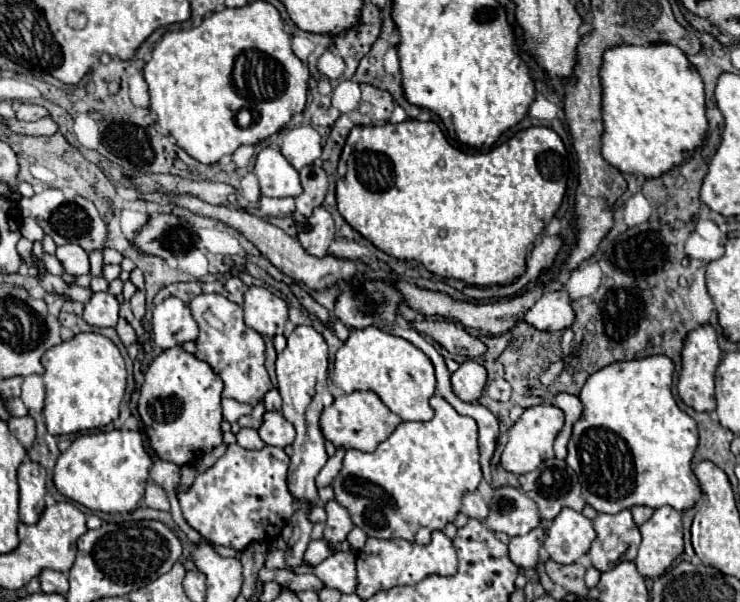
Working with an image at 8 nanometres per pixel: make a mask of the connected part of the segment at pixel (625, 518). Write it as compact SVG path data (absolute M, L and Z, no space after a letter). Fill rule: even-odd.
M629 510L599 514L593 524L597 538L591 544L589 558L595 568L607 572L621 560L633 560L637 556L641 536Z

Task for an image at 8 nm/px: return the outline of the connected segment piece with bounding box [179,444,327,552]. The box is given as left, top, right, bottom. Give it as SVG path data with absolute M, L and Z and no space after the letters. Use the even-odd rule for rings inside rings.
M231 444L215 466L195 478L193 488L187 494L179 494L185 520L203 538L237 552L245 550L251 542L269 542L279 536L291 522L295 510L303 508L311 522L325 522L327 514L321 504L301 502L287 490L289 464L291 458L283 448L265 446L261 450L245 450L239 444Z

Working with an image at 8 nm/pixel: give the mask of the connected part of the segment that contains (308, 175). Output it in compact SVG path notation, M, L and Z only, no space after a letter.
M305 166L303 170L299 170L301 176L301 186L303 192L295 198L297 200L297 210L303 216L309 216L313 212L313 208L321 206L329 188L329 180L327 180L327 172L319 166Z

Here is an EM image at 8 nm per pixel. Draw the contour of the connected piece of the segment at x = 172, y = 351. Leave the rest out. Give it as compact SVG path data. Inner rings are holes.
M181 346L163 350L147 368L145 382L139 396L139 416L147 428L151 448L159 458L169 460L177 466L193 464L203 454L223 442L223 408L221 408L223 382L193 354Z

